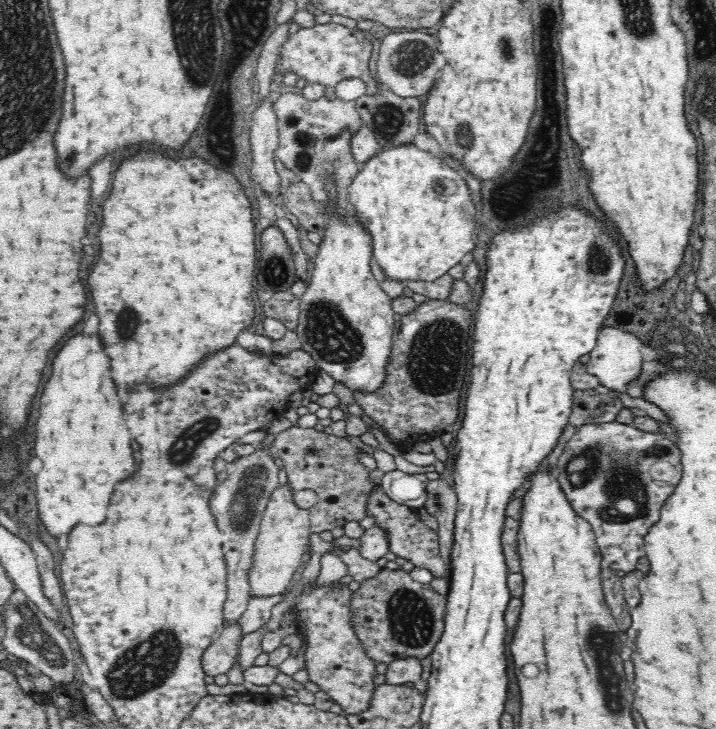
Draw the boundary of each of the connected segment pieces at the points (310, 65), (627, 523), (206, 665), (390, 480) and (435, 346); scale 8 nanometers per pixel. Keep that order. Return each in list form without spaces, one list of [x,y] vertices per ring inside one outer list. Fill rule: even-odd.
[[[332,21],[326,24],[317,24],[312,28],[302,28],[294,35],[288,36],[280,52],[280,60],[275,74],[295,73],[298,78],[306,82],[322,83],[325,96],[329,100],[336,98],[336,84],[346,78],[359,78],[367,86],[367,96],[379,92],[376,81],[370,74],[369,62],[373,51],[372,44],[358,30],[349,30],[343,25]]]
[[[605,422],[579,426],[556,463],[556,479],[572,509],[592,526],[601,553],[601,568],[610,565],[614,571],[632,572],[636,562],[646,556],[644,536],[660,520],[660,510],[672,491],[679,485],[680,450],[662,432],[638,430],[631,424]]]
[[[238,620],[224,625],[224,630],[221,631],[221,637],[218,642],[208,646],[204,656],[202,656],[201,667],[208,679],[227,673],[234,666],[236,660],[238,660],[241,638]]]
[[[396,469],[383,475],[380,486],[395,503],[419,510],[426,504],[426,482],[425,474],[402,474]]]
[[[427,299],[417,306],[414,312],[400,318],[400,332],[392,343],[383,385],[371,393],[353,392],[355,403],[372,418],[372,422],[382,426],[390,440],[405,446],[403,450],[409,450],[418,441],[429,441],[439,436],[446,426],[456,422],[460,414],[460,392],[468,364],[468,336],[474,321],[472,314],[463,305],[450,300]]]

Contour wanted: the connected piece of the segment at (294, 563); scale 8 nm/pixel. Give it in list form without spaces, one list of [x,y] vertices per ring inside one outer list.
[[[287,483],[276,488],[266,506],[261,528],[254,544],[254,563],[248,570],[250,598],[271,597],[281,594],[292,582],[301,563],[310,538],[310,516],[308,510],[298,508],[293,499],[293,490]]]

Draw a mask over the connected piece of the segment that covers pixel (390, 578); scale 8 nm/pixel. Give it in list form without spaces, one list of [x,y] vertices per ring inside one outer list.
[[[393,565],[382,576],[368,578],[351,594],[351,623],[366,655],[377,664],[402,658],[430,656],[444,632],[446,595],[432,594],[430,586],[412,581],[409,574]]]

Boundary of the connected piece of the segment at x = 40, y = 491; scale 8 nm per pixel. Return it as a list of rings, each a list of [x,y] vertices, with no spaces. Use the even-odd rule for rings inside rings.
[[[74,334],[74,336],[70,336],[70,338],[60,346],[60,350],[58,350],[54,362],[52,362],[52,368],[54,368],[52,378],[44,384],[46,388],[42,390],[42,396],[40,396],[40,416],[38,416],[36,420],[36,446],[34,446],[34,456],[40,458],[42,464],[44,464],[44,468],[35,475],[36,498],[38,498],[37,508],[40,510],[40,520],[44,522],[46,530],[48,530],[52,536],[58,538],[58,536],[62,536],[62,534],[68,534],[68,532],[70,532],[76,524],[80,524],[80,522],[82,522],[82,524],[88,524],[88,526],[96,526],[96,524],[104,522],[104,518],[106,518],[106,506],[108,506],[108,500],[110,500],[110,496],[112,496],[112,492],[114,492],[116,482],[128,478],[128,474],[132,474],[132,472],[136,470],[136,466],[134,466],[136,462],[134,462],[134,458],[132,458],[132,448],[130,448],[132,436],[130,436],[128,426],[124,424],[122,404],[118,402],[118,394],[116,394],[114,380],[112,380],[112,374],[110,374],[110,358],[106,356],[100,338],[98,338],[96,334],[92,334],[92,336],[86,336],[86,334]]]

